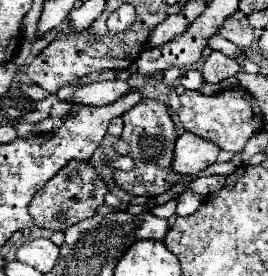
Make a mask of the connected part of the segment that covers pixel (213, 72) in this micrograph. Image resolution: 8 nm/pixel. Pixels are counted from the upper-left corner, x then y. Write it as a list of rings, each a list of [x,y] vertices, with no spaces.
[[[213,51],[205,63],[203,63],[203,77],[207,83],[219,83],[223,79],[229,79],[229,77],[235,77],[239,73],[239,63],[235,59],[229,59],[227,55],[223,55],[221,51]]]

